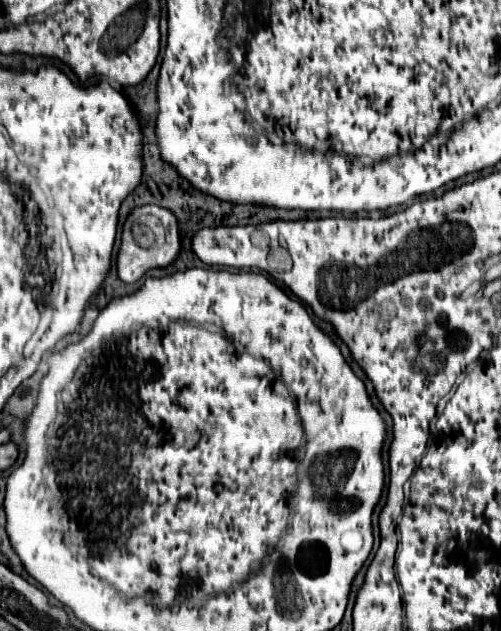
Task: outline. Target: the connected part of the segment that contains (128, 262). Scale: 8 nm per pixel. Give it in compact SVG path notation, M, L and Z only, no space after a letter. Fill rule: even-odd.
M157 205L139 207L139 209L135 209L135 211L129 215L129 219L127 219L127 223L125 223L123 241L121 241L121 249L119 249L119 257L117 257L117 273L119 273L119 279L125 281L125 283L135 283L135 281L139 281L149 269L165 269L165 267L169 267L169 265L179 257L179 253L181 253L181 235L179 235L179 223L177 223L177 217L173 215L173 211L169 211L169 209L165 209L165 207L157 207ZM141 215L155 215L155 217L161 219L163 225L169 225L169 227L167 227L165 243L163 243L161 247L149 247L149 249L145 249L145 247L141 247L141 245L137 245L137 243L133 241L133 237L131 237L131 227L133 227L133 221L135 221L137 217L141 217Z

